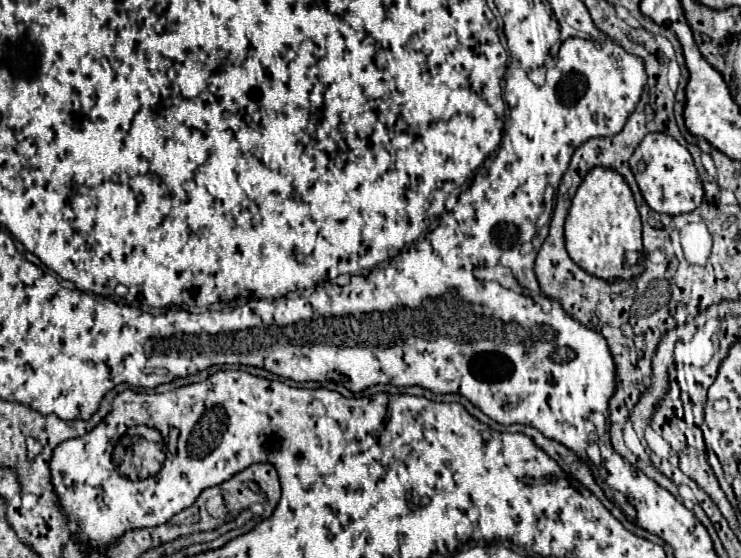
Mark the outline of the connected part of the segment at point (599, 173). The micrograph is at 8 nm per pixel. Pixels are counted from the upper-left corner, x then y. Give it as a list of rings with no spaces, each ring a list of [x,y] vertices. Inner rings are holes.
[[[594,168],[588,172],[584,182],[580,184],[576,196],[572,198],[572,206],[566,218],[564,226],[564,238],[566,238],[566,250],[570,258],[580,264],[580,268],[592,276],[600,276],[600,280],[632,280],[644,272],[644,252],[642,252],[642,224],[640,214],[634,204],[632,190],[628,188],[626,180],[608,168]]]

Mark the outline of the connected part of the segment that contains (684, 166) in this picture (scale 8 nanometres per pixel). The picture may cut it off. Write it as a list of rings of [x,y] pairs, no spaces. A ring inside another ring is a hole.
[[[661,132],[648,134],[636,148],[629,164],[640,186],[640,192],[652,210],[660,214],[676,216],[676,214],[692,212],[702,202],[704,190],[702,190],[702,184],[698,182],[698,174],[696,174],[692,156],[673,137]],[[644,168],[645,178],[644,176],[642,178]]]

